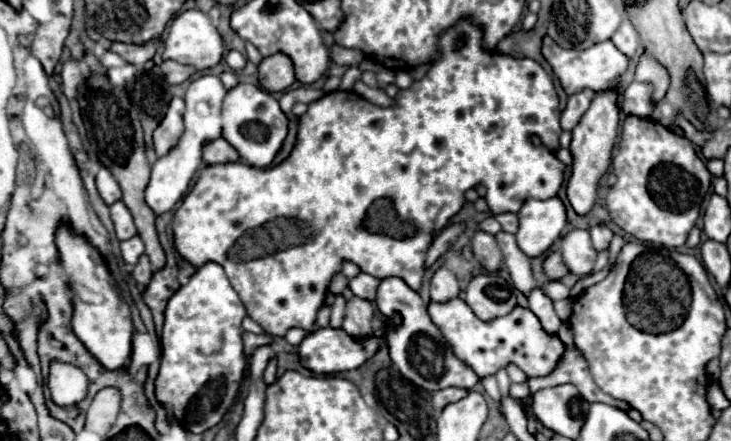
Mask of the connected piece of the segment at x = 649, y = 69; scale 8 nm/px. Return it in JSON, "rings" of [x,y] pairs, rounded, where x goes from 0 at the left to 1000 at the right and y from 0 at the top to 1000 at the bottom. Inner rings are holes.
{"rings":[[[880,125],[874,147],[871,147],[871,161],[869,161],[869,184],[874,188],[888,188],[893,193],[893,220],[891,220],[891,234],[899,238],[910,211],[912,211],[912,197],[915,197],[915,166],[891,129],[891,125]]]}

